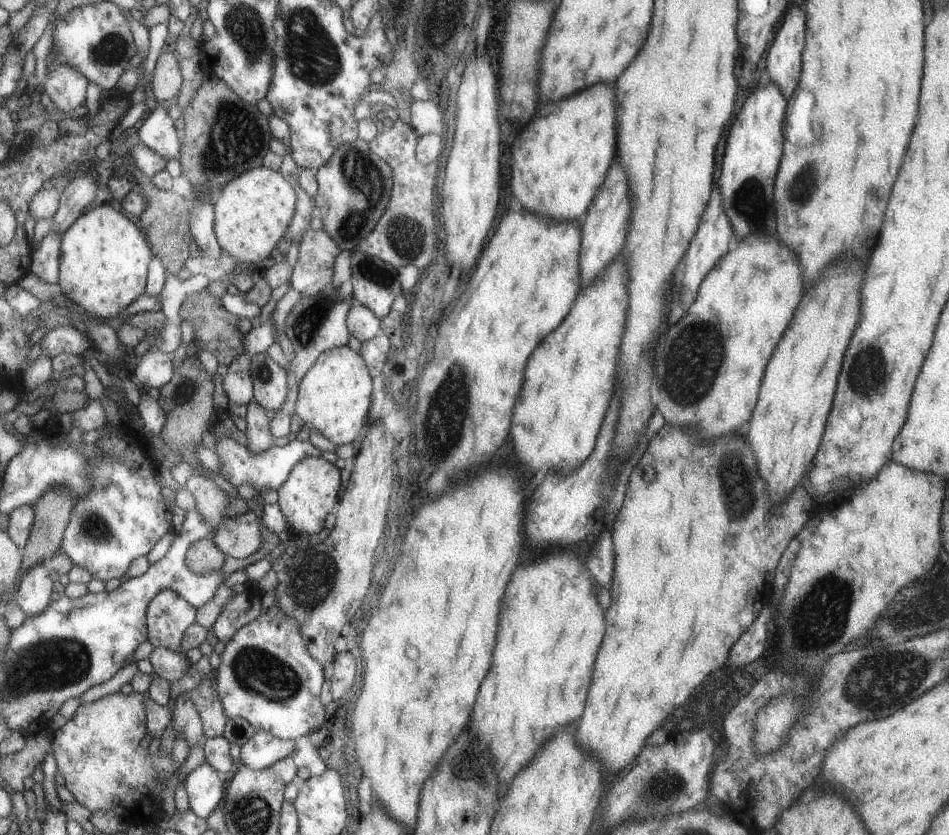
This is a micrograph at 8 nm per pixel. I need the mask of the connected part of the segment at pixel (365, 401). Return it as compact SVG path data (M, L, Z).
M348 345L323 352L317 357L314 366L302 376L295 403L295 413L305 425L316 428L336 447L356 441L366 428L368 406L372 398L372 378L368 374L368 364L361 353Z

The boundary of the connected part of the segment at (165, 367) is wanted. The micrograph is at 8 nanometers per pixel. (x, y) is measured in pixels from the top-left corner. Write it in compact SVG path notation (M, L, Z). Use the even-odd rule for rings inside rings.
M149 349L140 358L140 362L131 375L141 388L162 388L173 377L173 354L164 354L160 350Z

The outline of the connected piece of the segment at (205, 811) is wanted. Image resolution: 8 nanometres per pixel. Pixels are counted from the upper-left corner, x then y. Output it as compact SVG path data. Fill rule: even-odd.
M204 761L185 778L184 786L188 794L189 808L207 819L224 796L224 782L209 762Z

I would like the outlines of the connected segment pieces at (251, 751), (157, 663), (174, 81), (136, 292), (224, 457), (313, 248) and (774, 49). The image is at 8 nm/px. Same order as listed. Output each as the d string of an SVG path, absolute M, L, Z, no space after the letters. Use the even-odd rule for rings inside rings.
M258 731L241 746L241 762L248 768L262 770L290 755L295 744L295 739L282 739L266 731Z
M155 647L149 660L153 664L154 674L171 682L174 689L173 700L176 700L181 693L177 683L192 665L188 657L184 653L171 651L165 647Z
M174 49L159 56L152 76L150 99L153 103L167 105L182 88L183 78L180 62L174 56Z
M103 203L84 213L66 233L60 254L60 286L72 304L114 322L130 302L142 296L150 256L144 234L120 210Z
M222 437L220 442L216 444L216 454L220 457L220 472L219 475L228 480L232 486L253 486L253 488L263 493L267 490L278 490L288 480L288 474L293 468L307 456L322 457L322 451L312 445L310 441L301 441L295 439L288 442L285 446L279 447L272 445L262 454L254 454L250 452L247 446L242 446L238 440L233 440L230 437Z
M309 228L299 241L298 260L289 286L303 296L318 294L334 276L334 263L340 254L337 241L324 229Z
M796 2L782 20L782 26L770 47L769 63L766 66L770 80L786 94L786 98L793 96L800 86L804 42L806 18L800 2Z

